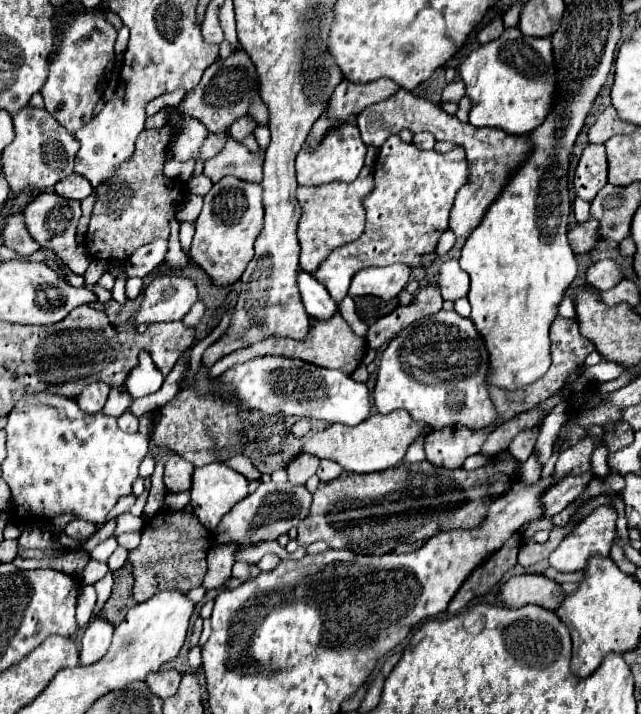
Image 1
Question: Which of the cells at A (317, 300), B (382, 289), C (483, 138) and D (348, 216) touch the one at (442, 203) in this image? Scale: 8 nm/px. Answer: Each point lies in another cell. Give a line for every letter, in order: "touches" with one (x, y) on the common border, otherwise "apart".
A: touches (325, 288)
B: touches (379, 266)
C: touches (467, 174)
D: touches (364, 224)

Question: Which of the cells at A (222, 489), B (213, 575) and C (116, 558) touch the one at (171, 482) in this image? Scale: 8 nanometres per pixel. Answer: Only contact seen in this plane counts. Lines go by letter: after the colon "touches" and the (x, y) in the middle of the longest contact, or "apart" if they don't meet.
A: touches (191, 478)
B: apart
C: apart

